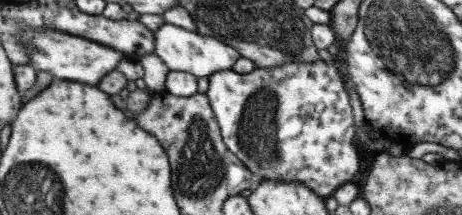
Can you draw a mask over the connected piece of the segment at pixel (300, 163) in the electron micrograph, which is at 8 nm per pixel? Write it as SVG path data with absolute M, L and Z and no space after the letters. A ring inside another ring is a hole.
M323 60L293 62L277 68L256 67L247 74L239 74L232 69L219 70L208 79L209 88L205 94L218 121L223 143L262 180L305 184L327 199L340 185L351 182L353 175L359 171L359 144L349 94L343 88L342 74L333 63Z

